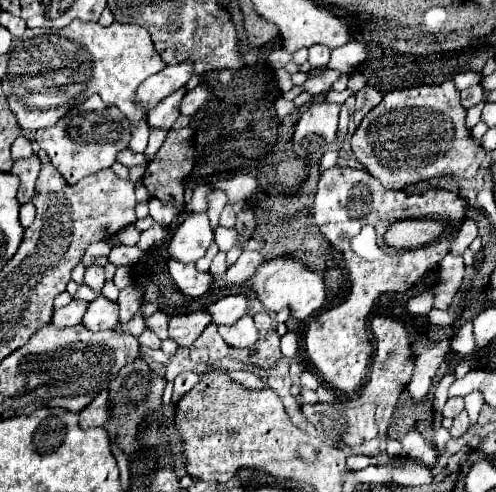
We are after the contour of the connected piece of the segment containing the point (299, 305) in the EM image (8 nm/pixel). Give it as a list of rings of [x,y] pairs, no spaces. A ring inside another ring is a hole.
[[[274,259],[268,263],[262,263],[256,271],[256,275],[250,279],[250,287],[256,291],[258,299],[268,311],[280,311],[284,307],[290,309],[290,317],[304,321],[312,317],[316,311],[320,311],[326,303],[326,287],[320,275],[306,269],[300,261],[294,259]]]

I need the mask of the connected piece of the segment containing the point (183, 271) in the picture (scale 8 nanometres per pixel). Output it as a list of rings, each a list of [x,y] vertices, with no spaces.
[[[170,259],[168,271],[170,271],[176,287],[188,297],[200,297],[212,287],[212,275],[200,273],[194,263],[180,263],[176,259]]]

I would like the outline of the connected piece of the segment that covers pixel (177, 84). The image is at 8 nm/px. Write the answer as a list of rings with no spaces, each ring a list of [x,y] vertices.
[[[192,61],[168,65],[160,73],[148,77],[138,87],[136,103],[140,103],[142,107],[146,107],[146,111],[150,111],[152,105],[156,105],[156,101],[160,101],[166,95],[170,95],[172,91],[184,87],[192,75],[194,75],[194,63]]]

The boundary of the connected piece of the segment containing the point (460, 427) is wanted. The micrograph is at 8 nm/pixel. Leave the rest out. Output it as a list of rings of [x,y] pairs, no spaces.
[[[462,411],[462,413],[454,419],[454,425],[452,425],[450,433],[452,433],[452,437],[460,437],[460,435],[464,435],[468,429],[470,429],[470,417],[468,417],[466,411]]]

